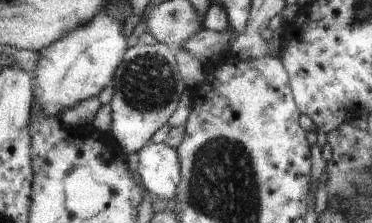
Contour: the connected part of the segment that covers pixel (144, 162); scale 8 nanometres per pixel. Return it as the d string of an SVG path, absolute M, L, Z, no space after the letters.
M148 142L138 153L138 174L149 194L171 203L182 177L178 150Z

